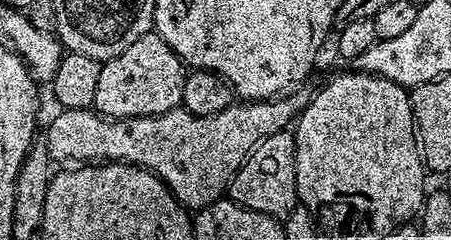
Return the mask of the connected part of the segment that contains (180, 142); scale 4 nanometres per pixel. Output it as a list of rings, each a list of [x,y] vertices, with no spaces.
[[[277,97],[259,101],[236,101],[226,109],[209,115],[195,115],[183,109],[167,111],[150,117],[109,119],[95,109],[69,107],[57,110],[57,115],[48,123],[42,146],[48,152],[49,160],[64,165],[67,159],[76,159],[80,165],[96,165],[101,161],[109,163],[131,163],[133,167],[145,167],[168,186],[173,197],[188,209],[199,209],[214,203],[227,192],[228,183],[234,173],[244,164],[244,158],[270,133],[285,130],[297,118],[298,103],[292,97]]]

